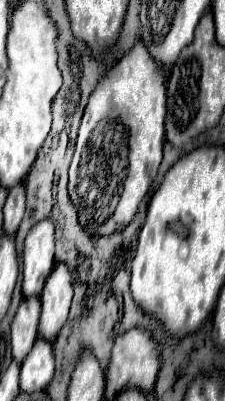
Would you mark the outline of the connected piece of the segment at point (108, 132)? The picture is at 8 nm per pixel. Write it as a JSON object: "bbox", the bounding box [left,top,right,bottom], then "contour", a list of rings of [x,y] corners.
{"bbox":[68,42,164,238],"contour":[[[138,42],[100,80],[100,86],[96,86],[88,100],[78,130],[68,192],[78,210],[78,220],[90,236],[100,238],[120,232],[138,212],[162,162],[164,116],[164,74],[148,54],[146,46]]]}

